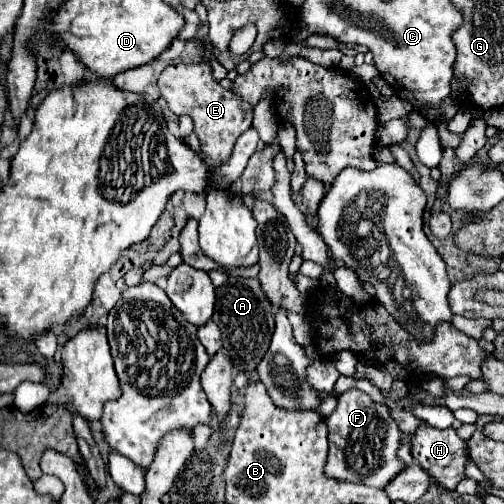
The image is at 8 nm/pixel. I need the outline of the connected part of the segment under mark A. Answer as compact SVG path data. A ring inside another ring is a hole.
M230 276L230 280L216 290L216 306L212 320L220 326L224 342L222 350L232 360L234 368L244 374L256 370L258 362L264 358L270 346L270 338L274 332L274 310L268 298L264 298L260 282L256 278Z

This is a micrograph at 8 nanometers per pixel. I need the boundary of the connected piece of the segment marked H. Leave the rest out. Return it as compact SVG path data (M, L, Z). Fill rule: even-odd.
M422 424L412 436L412 456L420 462L424 470L446 490L456 490L456 486L466 478L466 462L470 460L468 446L458 438L454 428L436 430Z

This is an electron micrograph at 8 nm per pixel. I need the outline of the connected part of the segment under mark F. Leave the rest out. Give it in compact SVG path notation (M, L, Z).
M346 390L344 394L340 394L338 406L326 418L326 424L330 430L330 450L324 474L328 478L384 490L392 482L392 478L396 478L396 474L406 468L398 458L402 432L394 422L386 402L374 402L362 390Z

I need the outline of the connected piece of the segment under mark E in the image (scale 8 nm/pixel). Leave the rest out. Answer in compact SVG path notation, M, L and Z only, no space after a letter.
M172 64L160 74L158 88L174 114L186 114L194 120L194 132L200 138L200 150L210 158L210 162L228 162L238 136L244 134L252 124L252 106L232 90L222 88L212 78L210 64Z

